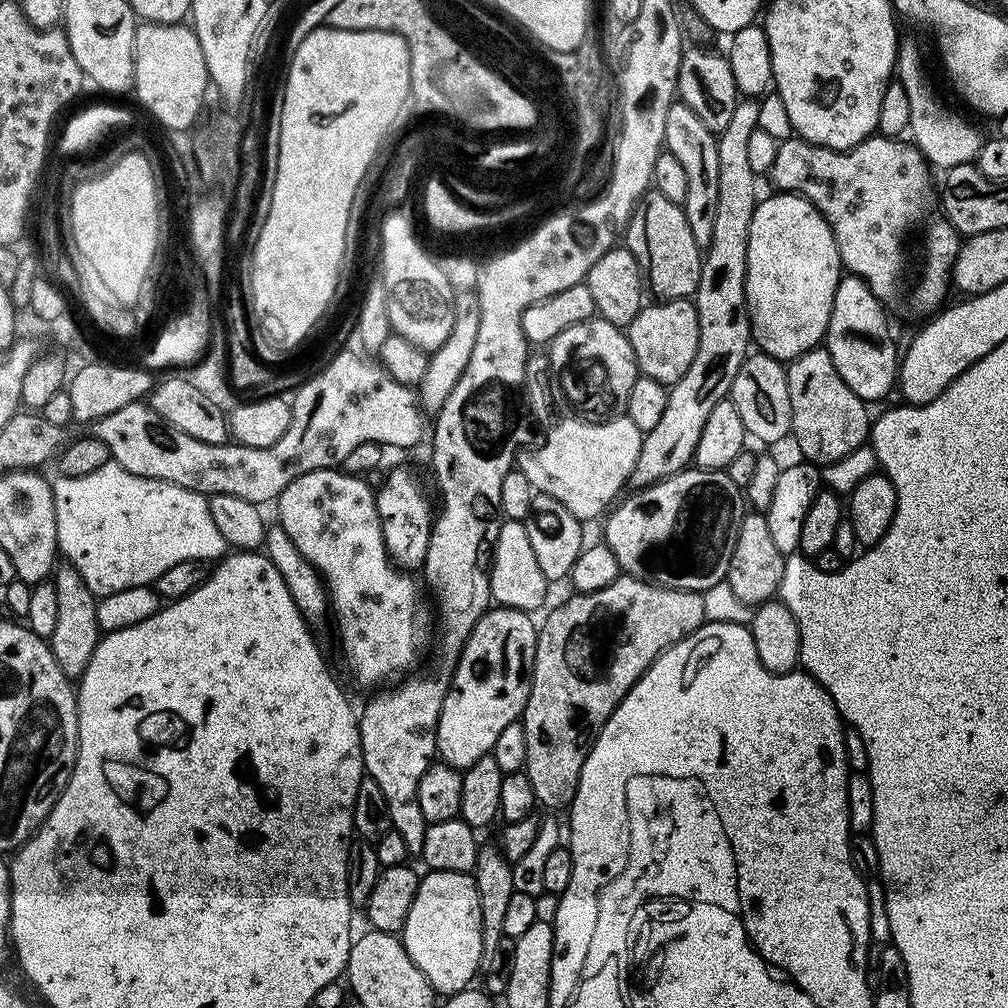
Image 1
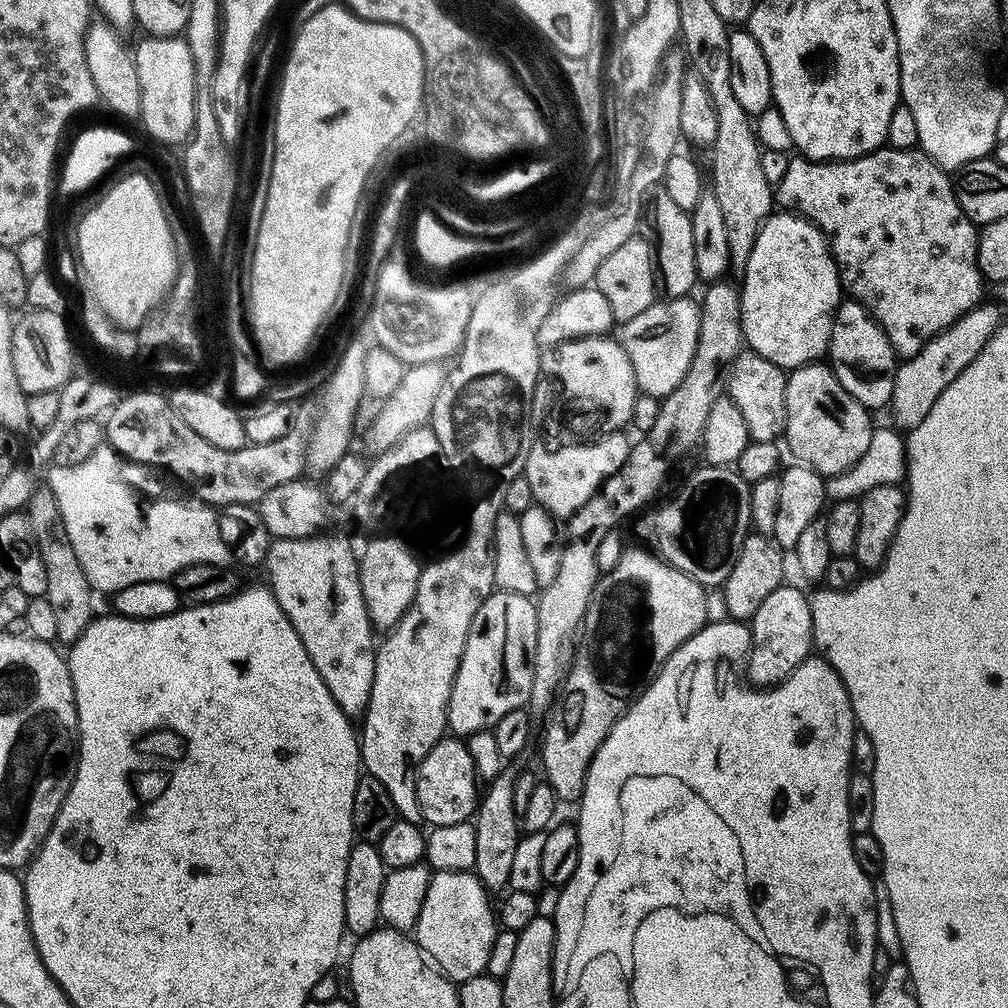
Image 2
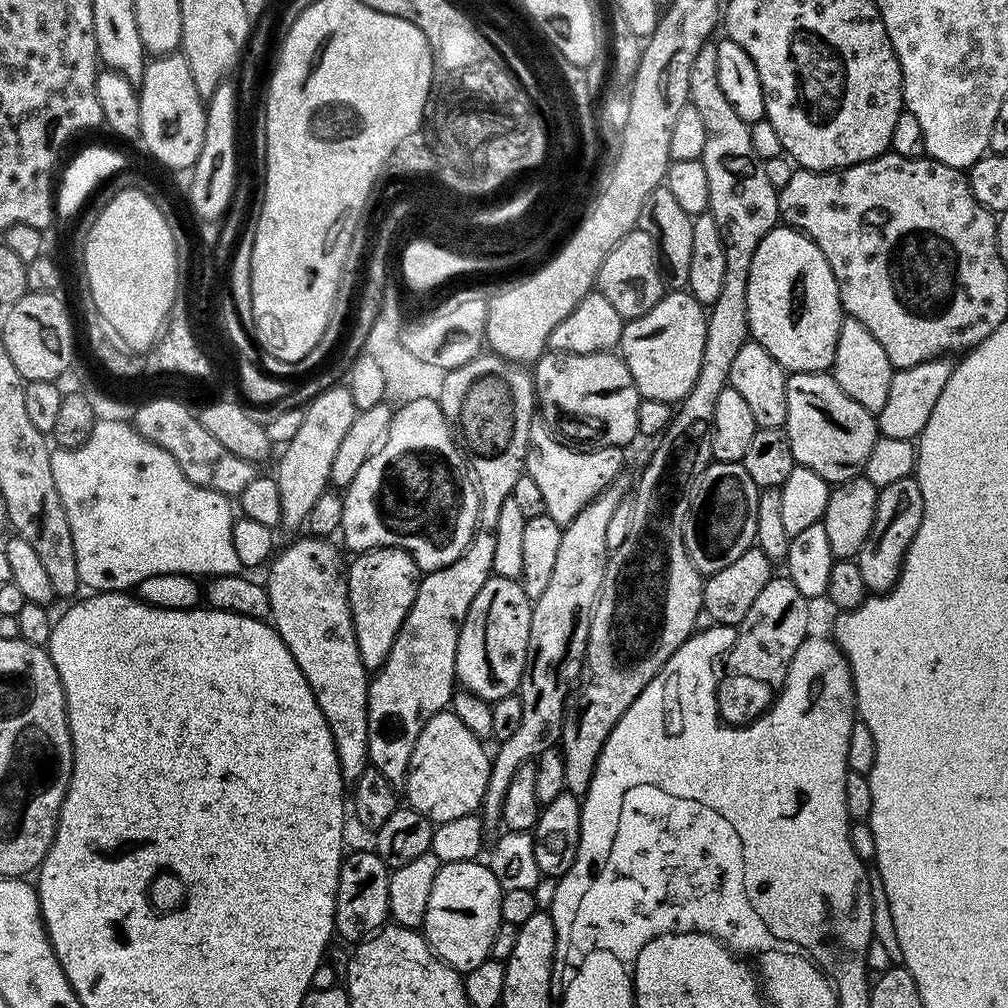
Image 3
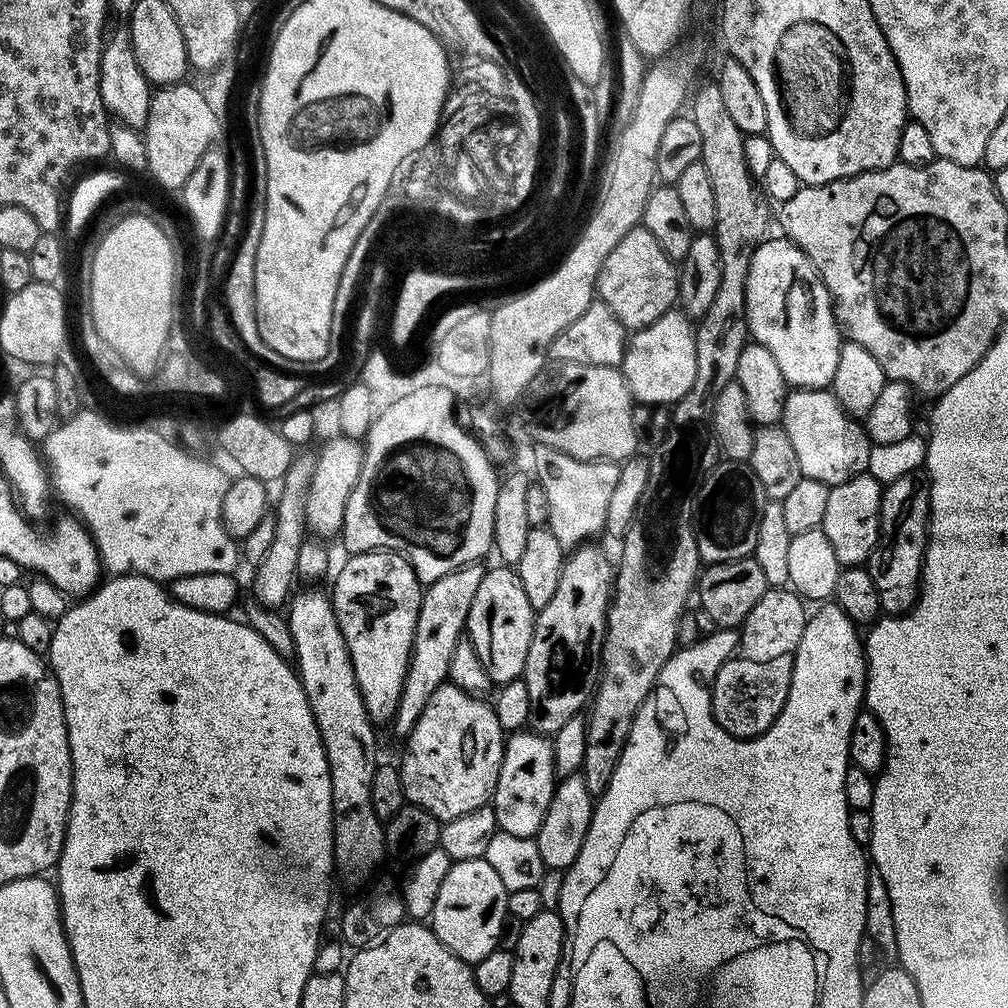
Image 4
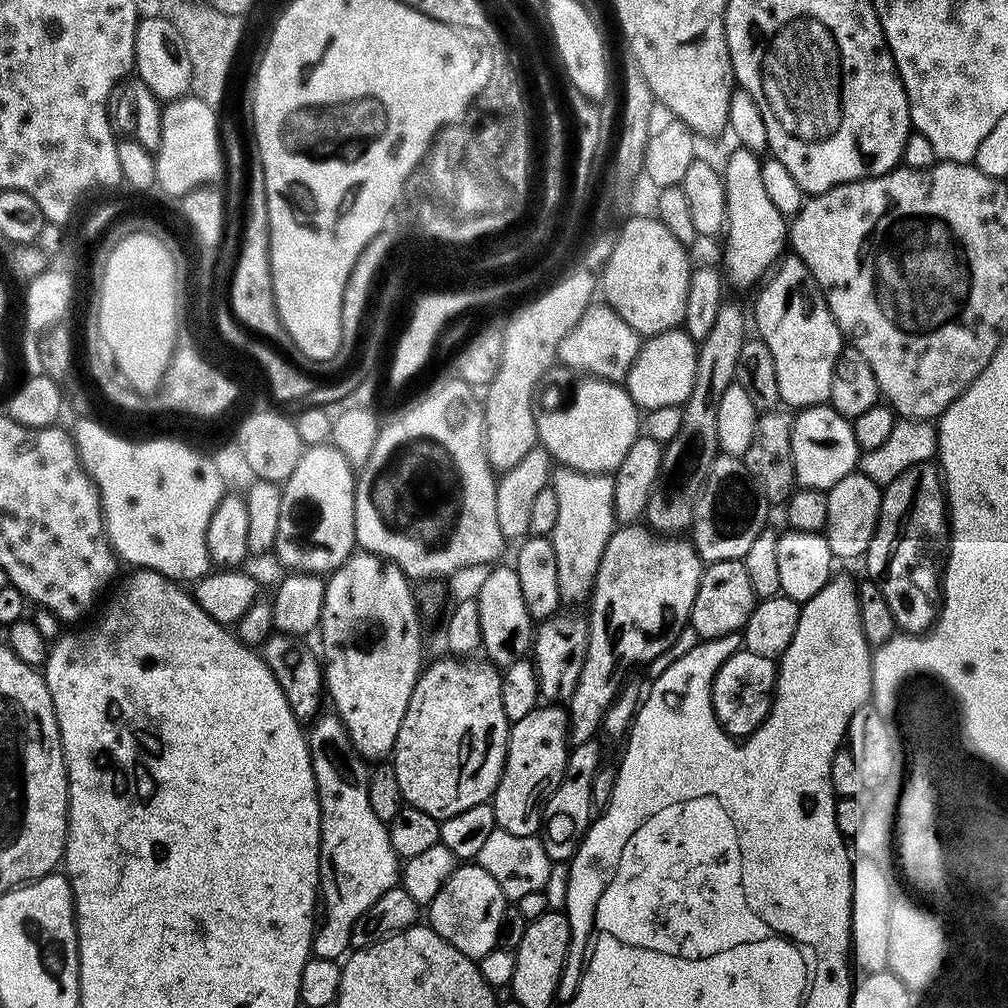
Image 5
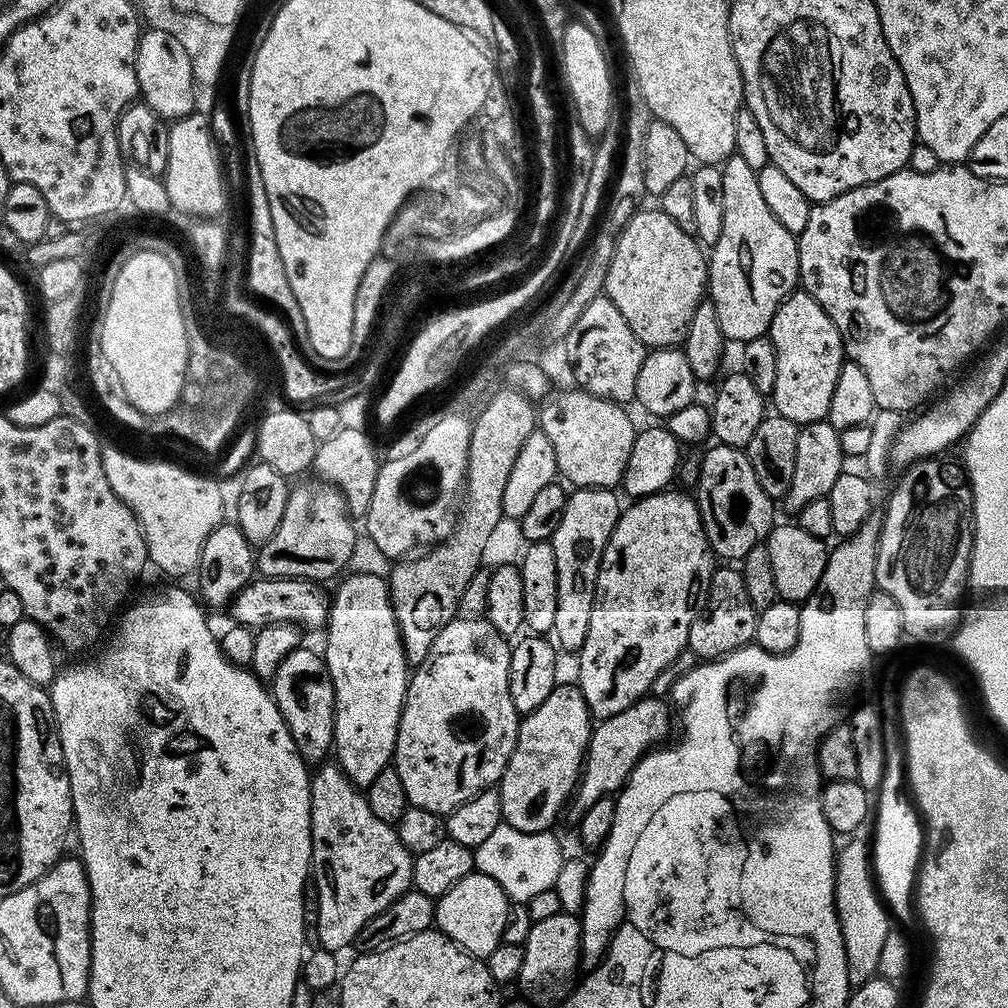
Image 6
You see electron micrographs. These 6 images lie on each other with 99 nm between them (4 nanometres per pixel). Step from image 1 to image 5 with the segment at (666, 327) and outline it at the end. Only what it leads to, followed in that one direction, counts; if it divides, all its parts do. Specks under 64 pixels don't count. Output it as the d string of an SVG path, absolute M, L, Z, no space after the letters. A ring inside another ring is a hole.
M671 328L668 332L647 337L640 345L640 353L638 358L634 358L634 366L630 366L626 381L628 393L636 407L651 410L683 405L694 386L697 351L697 341L691 340L688 333L680 328Z

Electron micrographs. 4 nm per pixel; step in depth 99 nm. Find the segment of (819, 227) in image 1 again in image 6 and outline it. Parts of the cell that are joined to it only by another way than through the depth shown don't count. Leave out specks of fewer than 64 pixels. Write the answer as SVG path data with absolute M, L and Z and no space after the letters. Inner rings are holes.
M791 292L774 314L770 339L778 358L778 378L774 378L770 393L771 403L772 400L776 403L775 411L801 426L825 419L834 394L834 382L838 382L840 366L846 360L844 344L826 310L814 302L810 293Z

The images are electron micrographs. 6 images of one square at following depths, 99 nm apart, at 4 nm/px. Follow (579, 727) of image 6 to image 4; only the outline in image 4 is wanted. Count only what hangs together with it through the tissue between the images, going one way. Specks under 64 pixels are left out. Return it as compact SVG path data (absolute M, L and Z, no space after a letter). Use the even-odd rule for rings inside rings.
M531 730L511 733L504 746L498 782L490 801L497 829L514 838L533 839L542 826L542 818L546 818L546 810L557 783L552 740L547 735Z

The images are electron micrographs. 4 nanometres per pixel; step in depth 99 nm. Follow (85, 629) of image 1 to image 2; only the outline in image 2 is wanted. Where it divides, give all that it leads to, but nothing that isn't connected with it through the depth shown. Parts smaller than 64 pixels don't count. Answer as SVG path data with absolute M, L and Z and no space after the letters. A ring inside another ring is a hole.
M37 487L36 492L26 505L26 515L33 528L42 560L44 560L48 581L45 596L50 602L50 606L53 607L53 615L55 615L56 640L59 643L71 644L93 619L92 599L94 599L94 593L92 587L86 579L86 574L82 571L78 554L75 553L74 546L71 545L70 536L66 531L65 523L62 522L58 502L54 498L51 488Z

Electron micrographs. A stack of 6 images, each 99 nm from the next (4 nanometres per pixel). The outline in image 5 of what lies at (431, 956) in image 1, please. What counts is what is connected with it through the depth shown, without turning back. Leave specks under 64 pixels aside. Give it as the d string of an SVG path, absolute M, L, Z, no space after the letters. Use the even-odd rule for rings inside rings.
M464 862L457 867L452 873L452 877L442 886L442 890L438 890L438 894L427 905L426 916L430 919L430 926L439 936L446 938L446 942L450 942L458 950L462 950L462 954L473 958L485 956L491 948L497 947L496 939L498 938L498 926L502 922L502 914L506 907L506 897L504 892L498 886L498 882L494 882L494 878L490 878L490 874L486 874L486 870L482 870L479 864L475 862Z

